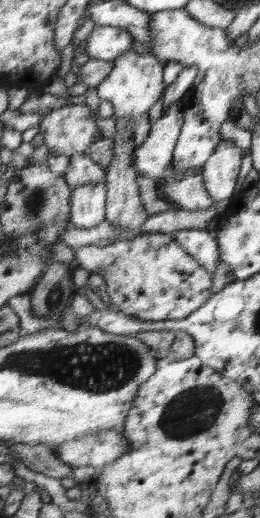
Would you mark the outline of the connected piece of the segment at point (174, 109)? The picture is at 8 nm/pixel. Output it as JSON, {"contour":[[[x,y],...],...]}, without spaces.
{"contour":[[[180,101],[174,102],[151,125],[147,139],[135,148],[134,168],[146,179],[159,181],[171,167],[183,121]]]}

